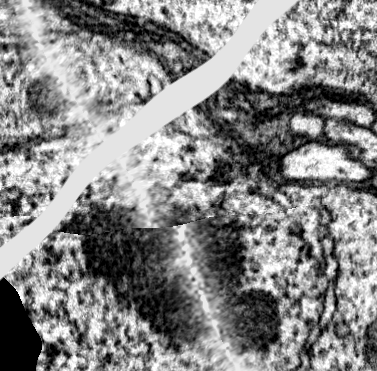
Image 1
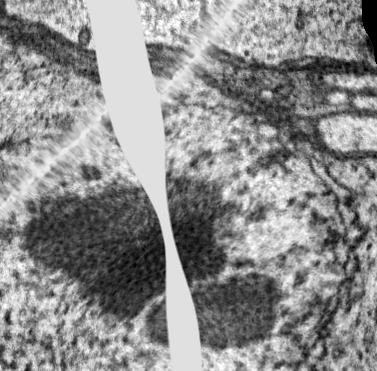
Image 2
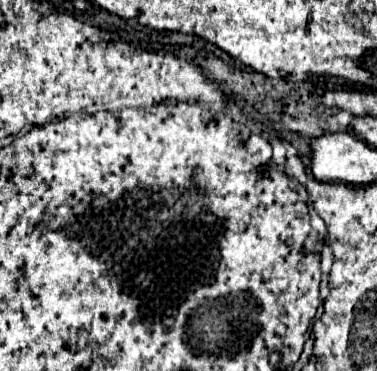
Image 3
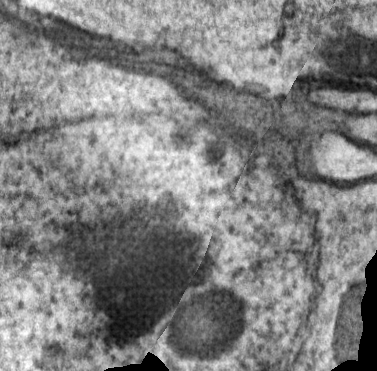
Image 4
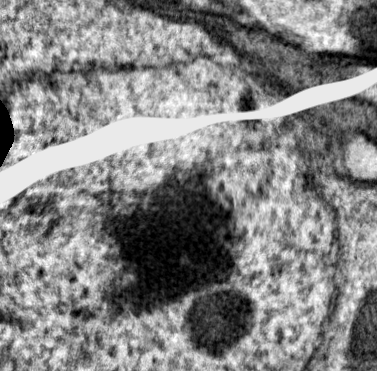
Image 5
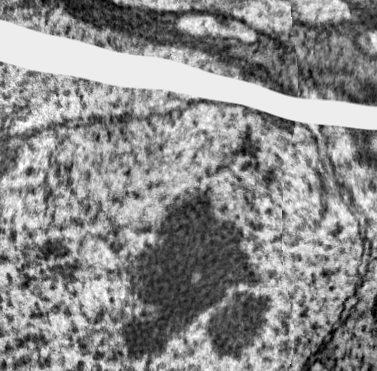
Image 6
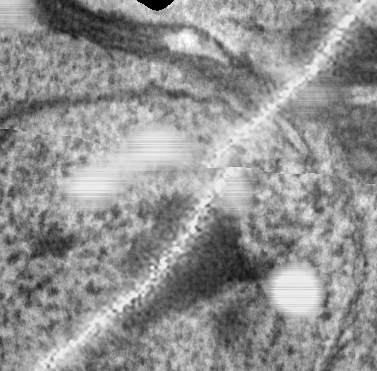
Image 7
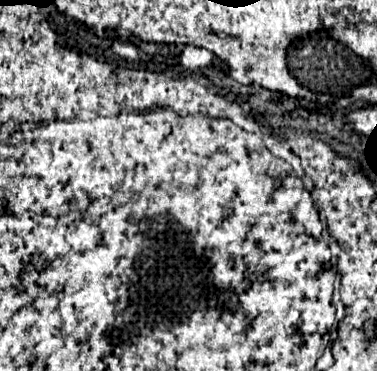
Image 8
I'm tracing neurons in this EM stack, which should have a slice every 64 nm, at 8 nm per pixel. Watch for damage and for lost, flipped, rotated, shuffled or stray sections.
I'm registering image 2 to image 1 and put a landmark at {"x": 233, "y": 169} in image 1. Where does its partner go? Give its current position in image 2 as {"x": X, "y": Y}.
{"x": 250, "y": 134}

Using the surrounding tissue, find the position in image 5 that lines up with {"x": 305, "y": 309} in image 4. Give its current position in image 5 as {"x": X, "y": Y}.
{"x": 319, "y": 315}

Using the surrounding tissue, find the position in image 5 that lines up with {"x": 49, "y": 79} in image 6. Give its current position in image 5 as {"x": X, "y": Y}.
{"x": 46, "y": 8}

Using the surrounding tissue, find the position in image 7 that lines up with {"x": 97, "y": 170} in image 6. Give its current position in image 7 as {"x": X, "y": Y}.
{"x": 94, "y": 153}

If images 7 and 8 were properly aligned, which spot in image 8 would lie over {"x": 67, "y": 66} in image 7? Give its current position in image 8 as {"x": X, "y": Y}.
{"x": 72, "y": 86}

